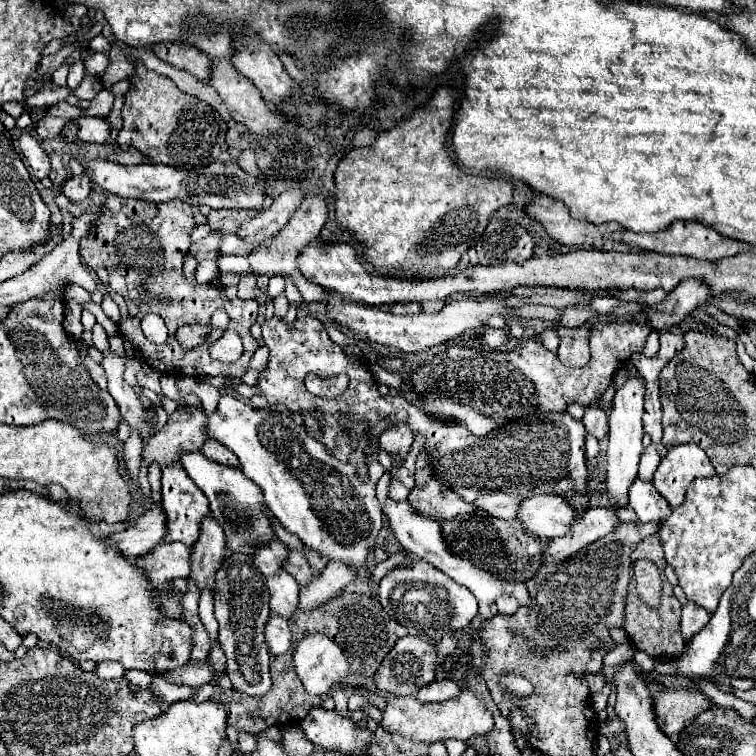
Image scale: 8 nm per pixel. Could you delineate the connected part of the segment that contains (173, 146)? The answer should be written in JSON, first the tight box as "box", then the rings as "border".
{"box":[119,63,227,169],"border":[[[135,63],[137,73],[131,77],[133,87],[125,95],[121,109],[123,129],[119,131],[119,145],[129,145],[147,155],[151,163],[169,165],[177,169],[197,169],[213,163],[225,143],[227,123],[219,119],[219,113],[205,107],[199,99],[183,93],[177,85],[159,73]]]}

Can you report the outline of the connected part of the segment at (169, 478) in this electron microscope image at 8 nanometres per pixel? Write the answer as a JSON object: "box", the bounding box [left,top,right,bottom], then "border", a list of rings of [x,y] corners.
{"box":[163,463,211,549],"border":[[[175,463],[167,469],[163,469],[163,511],[167,515],[167,533],[163,537],[165,543],[173,543],[173,541],[181,541],[185,543],[189,549],[193,547],[193,543],[199,539],[199,529],[201,523],[207,515],[211,515],[209,511],[209,503],[207,497],[199,491],[199,487],[189,479],[189,475],[183,471],[181,463]]]}

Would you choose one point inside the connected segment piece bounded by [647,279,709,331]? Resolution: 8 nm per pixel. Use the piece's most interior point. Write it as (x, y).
(678, 304)

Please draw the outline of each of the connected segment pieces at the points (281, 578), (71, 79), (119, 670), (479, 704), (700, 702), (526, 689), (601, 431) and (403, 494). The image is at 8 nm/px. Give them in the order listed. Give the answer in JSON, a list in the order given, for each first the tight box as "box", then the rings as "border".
[{"box":[267,571,299,619],"border":[[[279,571],[277,577],[267,579],[267,587],[271,593],[271,611],[273,615],[291,619],[297,603],[299,603],[299,585],[287,571]]]},{"box":[67,59,85,91],"border":[[[75,59],[75,63],[73,63],[71,69],[69,69],[69,75],[67,78],[67,85],[69,85],[71,91],[73,91],[75,87],[79,87],[79,83],[81,83],[81,79],[83,79],[83,73],[85,73],[83,59]]]},{"box":[95,661,125,679],"border":[[[103,661],[97,665],[95,673],[105,677],[105,679],[121,679],[125,675],[125,667],[117,661]]]},{"box":[381,689,493,743],"border":[[[463,689],[457,699],[443,703],[421,703],[415,697],[389,697],[381,711],[381,727],[389,733],[397,733],[405,739],[423,743],[447,739],[467,741],[473,735],[487,735],[493,729],[493,717],[481,699]]]},{"box":[653,687,711,737],"border":[[[663,687],[653,691],[655,721],[659,729],[669,737],[679,733],[689,723],[689,719],[707,711],[709,707],[711,701],[701,691],[663,689]]]},{"box":[501,675,531,697],"border":[[[501,675],[501,683],[517,697],[527,697],[531,695],[531,683],[523,677],[515,677],[515,675]]]},{"box":[583,407,609,441],"border":[[[589,407],[585,411],[585,417],[583,417],[583,425],[587,429],[589,435],[597,437],[599,441],[607,435],[609,427],[607,427],[607,415],[603,409],[597,409],[597,407]]]},{"box":[389,481,409,501],"border":[[[391,481],[391,487],[389,487],[389,497],[393,501],[405,501],[409,495],[409,489],[403,487],[399,481]]]}]

